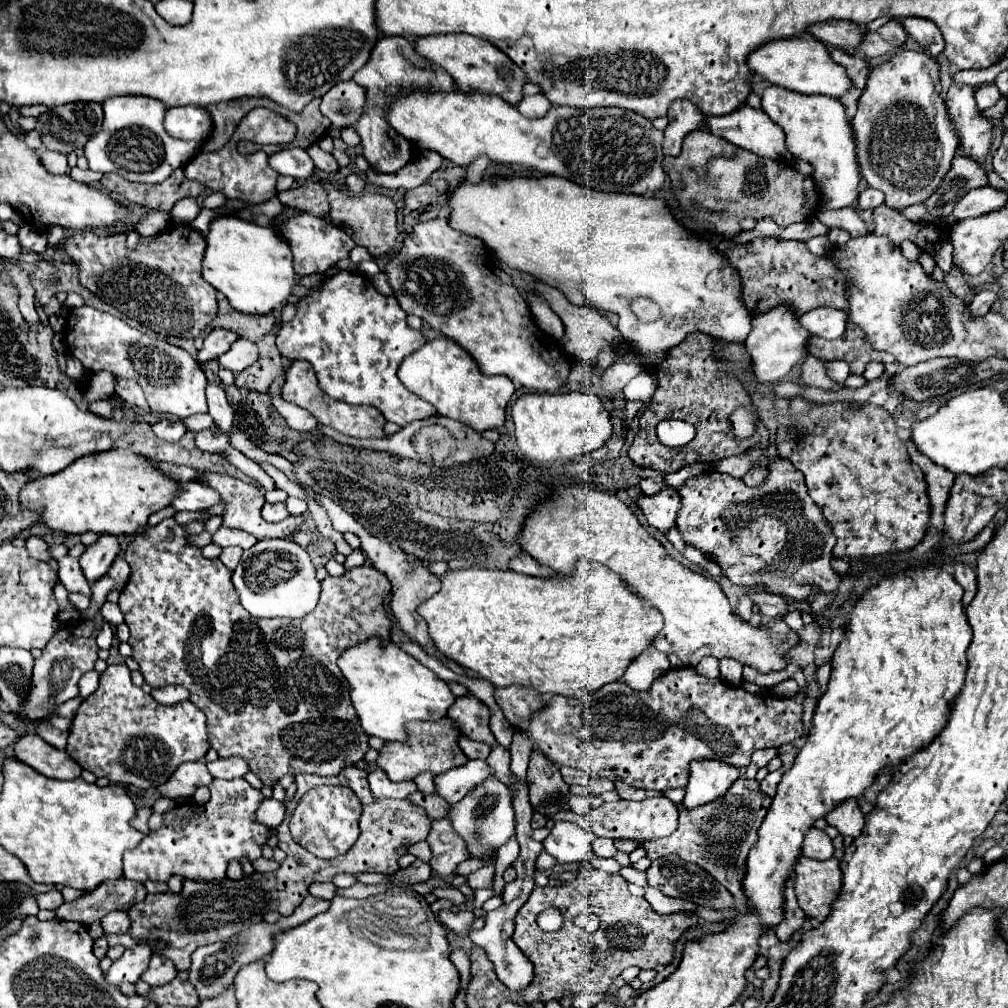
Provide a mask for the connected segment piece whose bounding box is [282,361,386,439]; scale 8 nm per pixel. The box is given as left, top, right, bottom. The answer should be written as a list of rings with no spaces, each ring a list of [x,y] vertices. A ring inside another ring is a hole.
[[[294,361],[288,371],[286,371],[286,383],[282,387],[282,399],[284,401],[290,401],[290,403],[296,403],[300,405],[302,409],[310,411],[318,423],[324,423],[324,425],[330,425],[334,427],[336,431],[344,433],[344,435],[350,435],[350,437],[358,437],[358,439],[368,439],[368,437],[384,437],[384,415],[370,407],[370,405],[348,405],[348,403],[342,403],[342,401],[334,401],[330,399],[320,387],[318,387],[318,381],[316,381],[316,375],[314,375],[314,369],[308,361]]]

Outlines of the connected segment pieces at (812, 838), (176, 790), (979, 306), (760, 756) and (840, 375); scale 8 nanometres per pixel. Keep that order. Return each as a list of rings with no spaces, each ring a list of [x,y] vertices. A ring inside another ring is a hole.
[[[812,827],[802,841],[802,855],[808,855],[812,859],[828,859],[834,855],[834,847],[832,847],[832,839],[822,831]]]
[[[194,761],[194,763],[182,763],[178,767],[178,771],[164,783],[158,787],[158,791],[162,795],[166,795],[168,799],[176,799],[176,797],[192,797],[192,793],[202,787],[202,785],[210,785],[212,783],[212,775],[206,769],[206,765],[202,761]]]
[[[986,289],[984,291],[978,291],[976,297],[970,303],[972,315],[984,315],[984,313],[988,313],[992,309],[992,305],[994,305],[996,299],[998,299],[998,293],[996,291],[986,291]]]
[[[760,749],[760,751],[756,751],[754,755],[752,755],[752,761],[758,765],[758,767],[766,767],[768,765],[768,761],[770,759],[774,759],[778,755],[778,749]]]
[[[840,359],[828,361],[828,363],[826,363],[826,371],[828,371],[828,377],[834,379],[836,383],[844,383],[846,377],[848,377],[848,373],[850,373],[848,363],[844,363],[844,361],[840,361]]]

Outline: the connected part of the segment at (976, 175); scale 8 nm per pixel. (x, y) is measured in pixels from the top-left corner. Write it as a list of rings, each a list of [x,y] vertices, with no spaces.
[[[954,157],[952,159],[952,169],[946,173],[944,181],[936,189],[928,201],[924,201],[928,213],[938,219],[938,217],[948,217],[954,209],[956,199],[964,197],[968,191],[976,187],[988,185],[986,171],[970,157]]]

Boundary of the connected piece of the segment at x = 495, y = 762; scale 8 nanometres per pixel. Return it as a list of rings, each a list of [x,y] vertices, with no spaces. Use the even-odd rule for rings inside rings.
[[[496,745],[492,747],[486,761],[492,767],[494,776],[509,787],[512,783],[509,751],[500,745]]]

